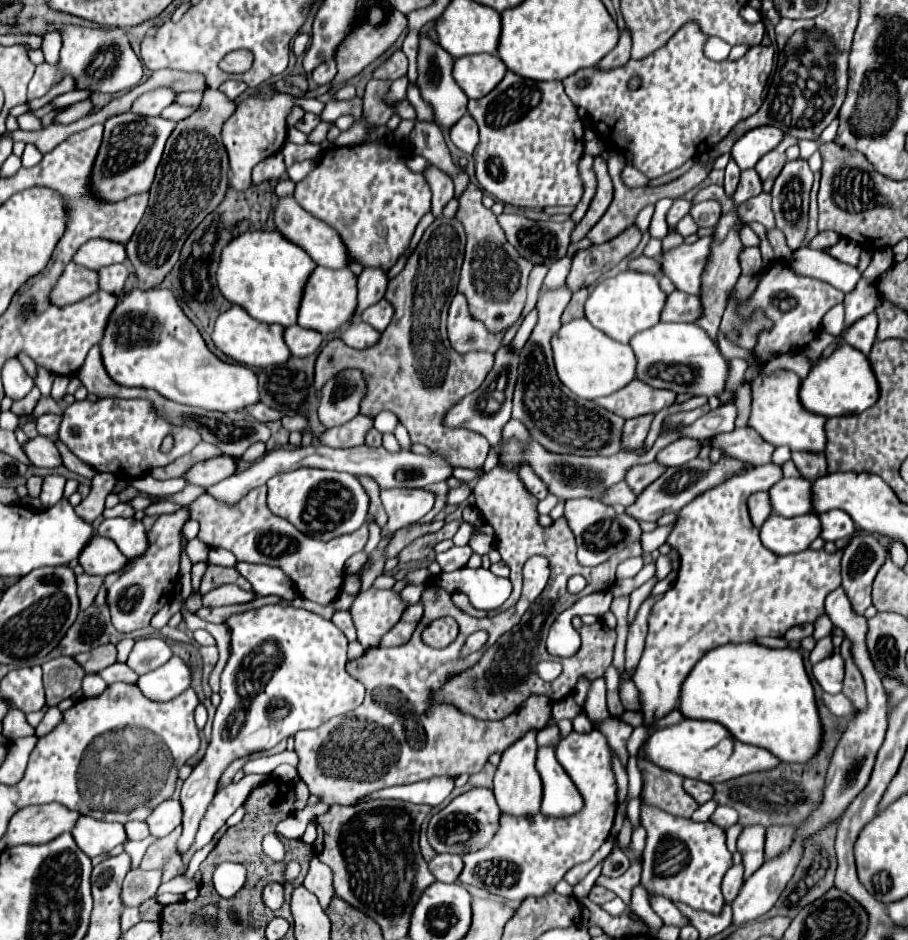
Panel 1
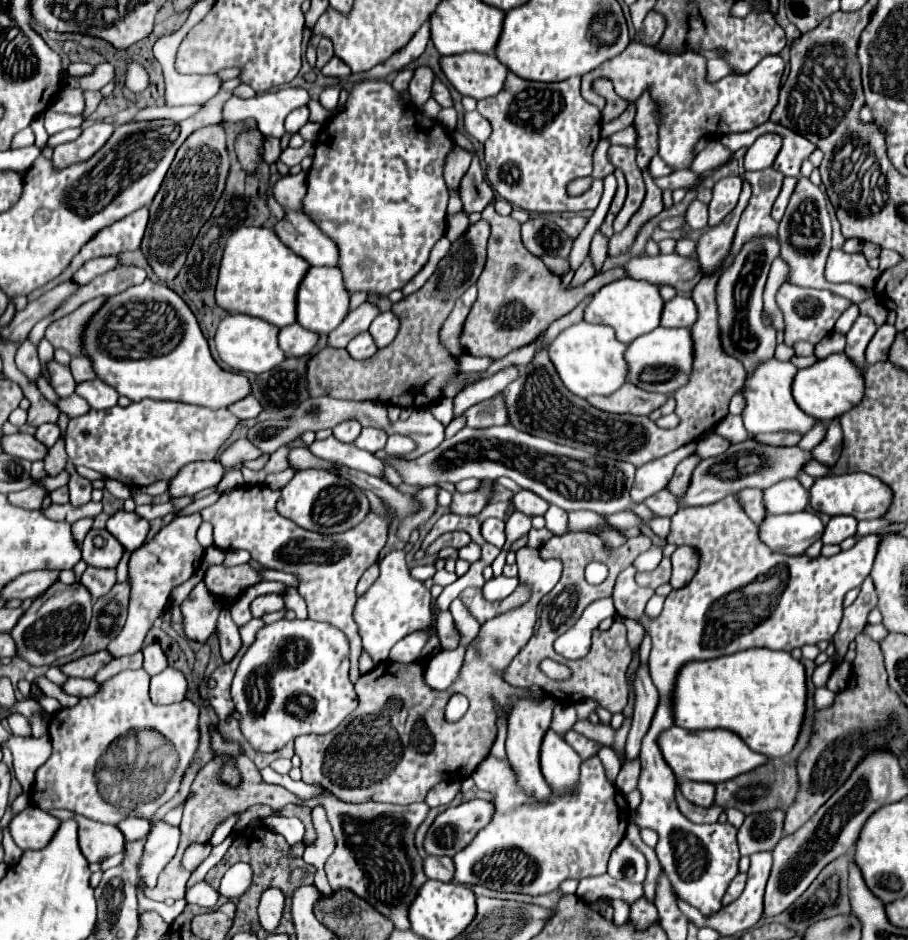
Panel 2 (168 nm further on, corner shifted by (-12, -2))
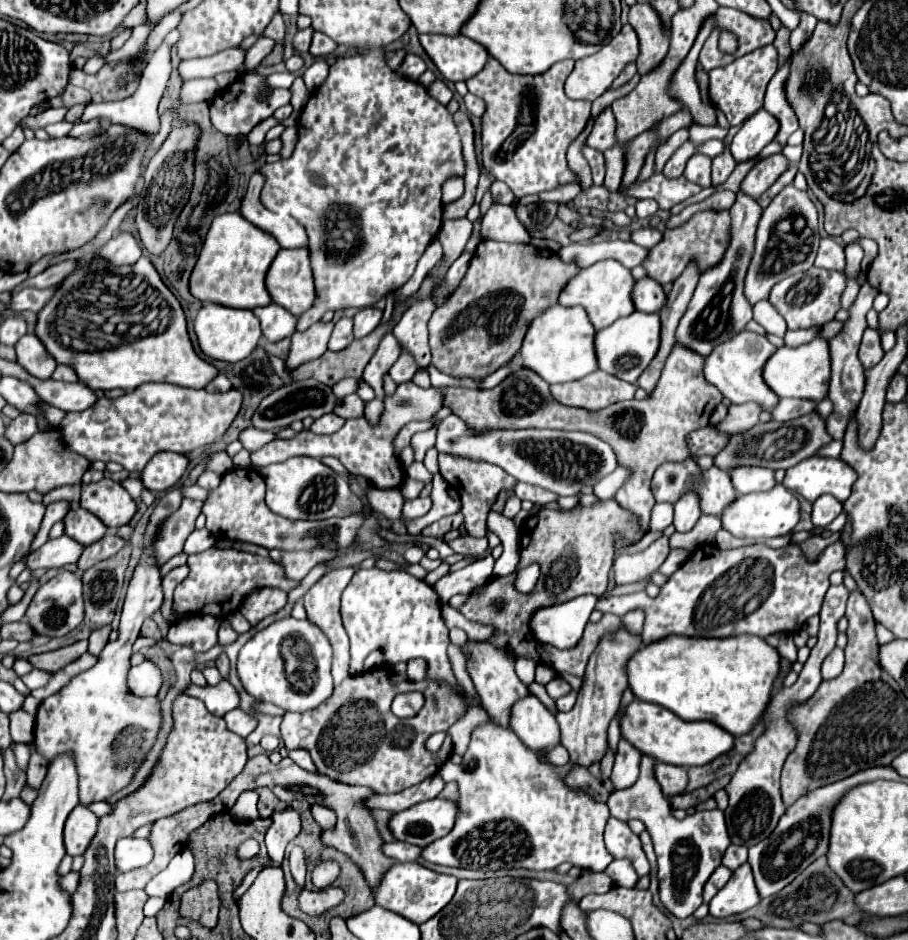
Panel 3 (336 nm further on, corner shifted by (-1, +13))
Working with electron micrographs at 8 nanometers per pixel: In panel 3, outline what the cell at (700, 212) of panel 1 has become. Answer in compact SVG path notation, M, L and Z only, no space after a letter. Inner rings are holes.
M725 147L725 153L713 159L713 167L711 167L711 187L723 185L727 181L727 177L733 173L735 165L737 165L735 159L731 157L729 149Z

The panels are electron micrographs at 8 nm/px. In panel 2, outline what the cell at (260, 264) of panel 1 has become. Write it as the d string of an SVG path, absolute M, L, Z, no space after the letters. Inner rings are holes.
M238 228L224 246L216 304L228 314L248 314L282 328L296 322L296 292L310 266L268 228Z

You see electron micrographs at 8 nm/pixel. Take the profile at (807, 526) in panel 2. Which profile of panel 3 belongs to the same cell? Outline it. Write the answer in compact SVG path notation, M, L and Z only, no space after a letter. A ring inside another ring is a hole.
M777 485L775 489L771 489L767 493L741 495L741 497L737 497L735 505L729 505L721 513L723 529L727 529L735 537L749 537L749 539L757 539L757 541L791 533L795 529L795 525L799 523L799 519L801 519L799 501L783 485Z

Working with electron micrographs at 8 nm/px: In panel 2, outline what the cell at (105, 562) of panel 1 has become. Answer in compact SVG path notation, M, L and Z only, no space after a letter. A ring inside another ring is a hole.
M92 528L82 542L82 560L94 568L116 568L124 548L108 530Z

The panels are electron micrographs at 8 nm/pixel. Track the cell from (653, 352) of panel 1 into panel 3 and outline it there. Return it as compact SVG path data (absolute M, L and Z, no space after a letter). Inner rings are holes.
M635 311L629 317L621 317L611 327L597 331L595 335L595 351L599 355L599 369L623 381L635 383L637 377L647 369L647 365L657 355L659 341L661 341L661 319L657 313Z

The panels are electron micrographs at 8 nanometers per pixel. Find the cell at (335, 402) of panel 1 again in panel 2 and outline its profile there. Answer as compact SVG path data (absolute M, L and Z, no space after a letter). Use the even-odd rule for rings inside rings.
M342 422L334 428L334 438L340 440L340 442L350 444L360 436L360 430L362 430L362 426L358 422Z

